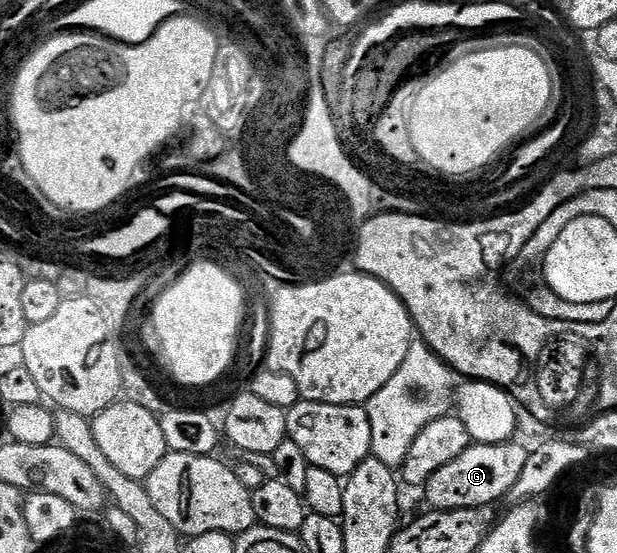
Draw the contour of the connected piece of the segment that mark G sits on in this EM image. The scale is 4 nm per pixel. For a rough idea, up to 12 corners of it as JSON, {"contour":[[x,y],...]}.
{"contour":[[473,443],[422,488],[437,511],[507,496],[530,452]]}

